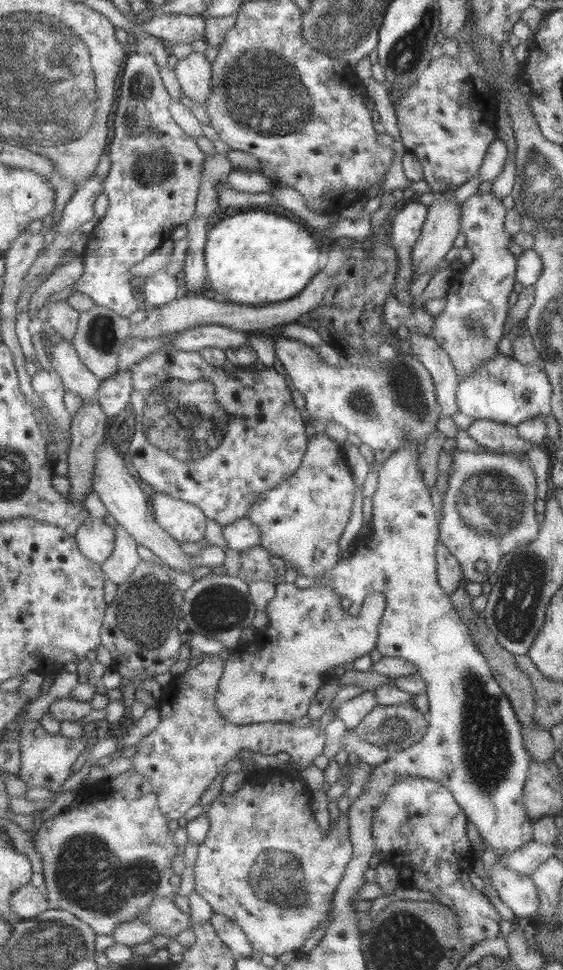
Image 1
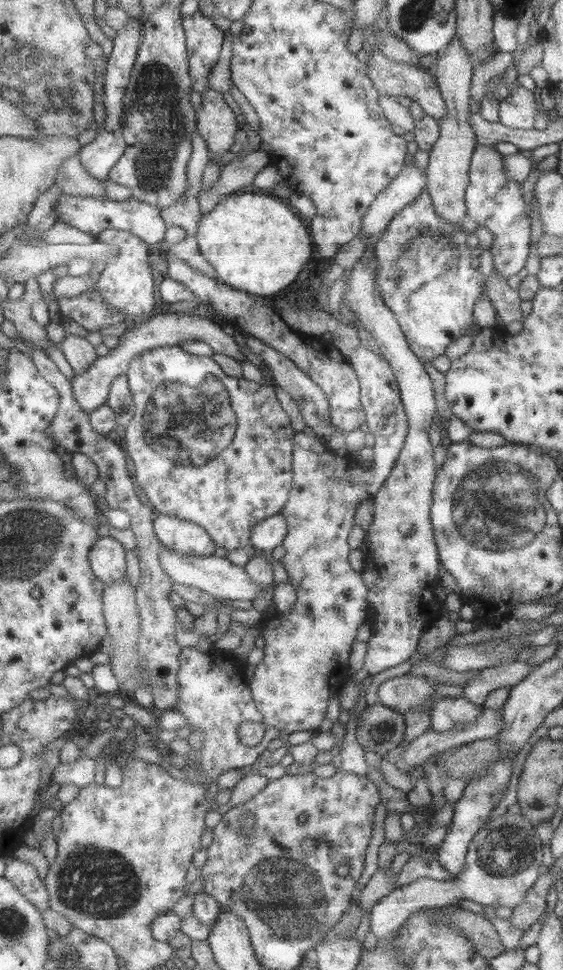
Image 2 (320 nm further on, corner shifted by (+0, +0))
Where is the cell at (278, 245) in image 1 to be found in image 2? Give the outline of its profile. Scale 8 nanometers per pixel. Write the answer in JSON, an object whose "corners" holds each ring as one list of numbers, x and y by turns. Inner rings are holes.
{"corners":[[253,188,226,196,211,212,204,214,196,237,203,256,217,269,221,282,261,297,279,294,299,278,303,266,311,260,311,244,314,243,308,220,293,212,291,205,271,197,270,192]]}

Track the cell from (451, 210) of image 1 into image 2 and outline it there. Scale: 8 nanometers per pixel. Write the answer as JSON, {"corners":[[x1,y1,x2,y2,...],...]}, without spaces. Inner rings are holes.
{"corners":[[456,36,447,52,438,58,436,66,435,77,447,103,448,115,439,120,442,137,429,152,427,184,439,214,449,222,461,224,468,215,466,192,470,185,472,158,480,143,471,122,471,89,476,69,475,58,470,57,468,50]]}

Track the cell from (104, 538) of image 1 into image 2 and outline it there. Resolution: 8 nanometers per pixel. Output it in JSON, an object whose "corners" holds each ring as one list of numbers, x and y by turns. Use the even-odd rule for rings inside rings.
{"corners":[[103,534,90,552,90,561,95,574,106,584,115,584,126,579,127,550,119,540]]}

